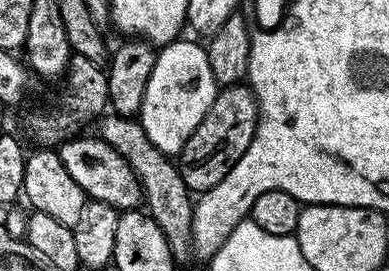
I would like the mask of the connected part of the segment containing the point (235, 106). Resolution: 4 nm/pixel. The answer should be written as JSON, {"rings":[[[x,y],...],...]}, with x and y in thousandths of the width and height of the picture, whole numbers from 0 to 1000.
{"rings":[[[630,303],[573,321],[553,351],[524,443],[460,557],[458,613],[486,705],[512,720],[550,694],[584,649],[586,627],[635,561],[663,458],[663,376]]]}

